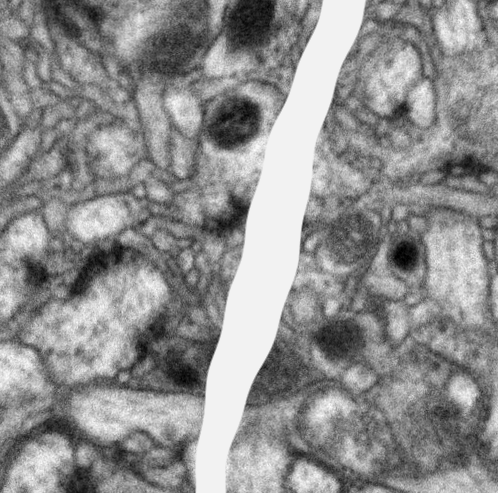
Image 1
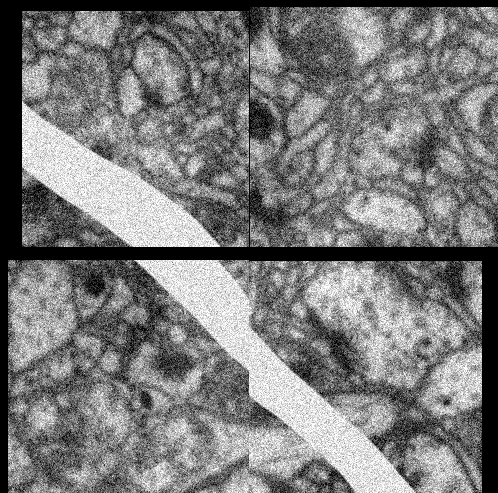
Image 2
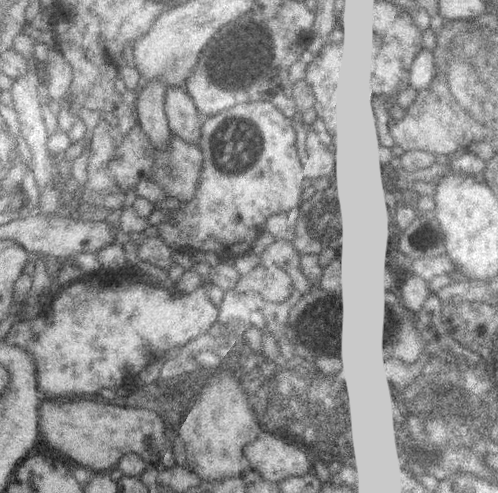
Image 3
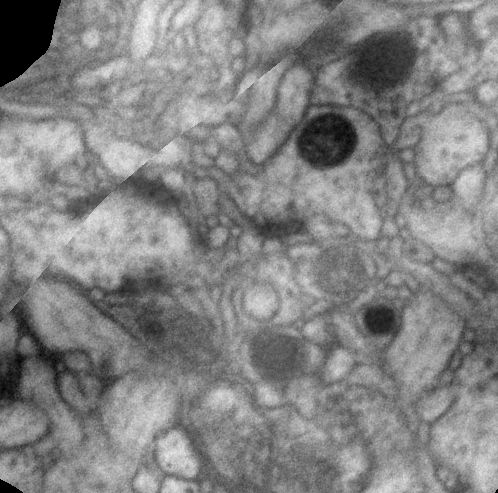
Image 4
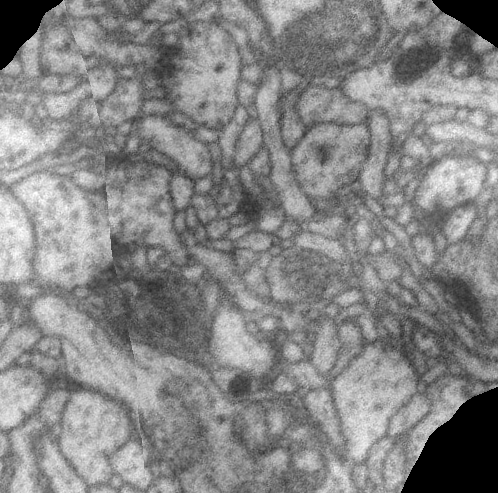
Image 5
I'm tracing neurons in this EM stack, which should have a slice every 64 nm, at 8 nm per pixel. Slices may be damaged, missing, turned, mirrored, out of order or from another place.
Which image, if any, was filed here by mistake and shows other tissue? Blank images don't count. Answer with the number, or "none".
none

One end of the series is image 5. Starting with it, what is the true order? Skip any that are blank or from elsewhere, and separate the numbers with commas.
5, 2, 1, 4, 3

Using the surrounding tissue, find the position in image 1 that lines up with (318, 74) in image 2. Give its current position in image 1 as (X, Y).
(169, 74)

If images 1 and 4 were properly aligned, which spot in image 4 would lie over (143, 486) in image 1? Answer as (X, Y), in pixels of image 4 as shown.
(55, 398)

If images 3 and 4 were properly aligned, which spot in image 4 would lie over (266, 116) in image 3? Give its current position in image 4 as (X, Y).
(368, 132)

